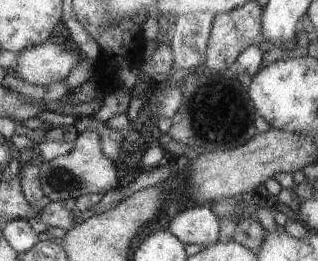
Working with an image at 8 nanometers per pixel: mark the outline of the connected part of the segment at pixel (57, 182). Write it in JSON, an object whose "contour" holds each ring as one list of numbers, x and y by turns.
{"contour":[[89,129,81,134,79,143,71,152,48,162,43,161,40,167,40,186,51,202,63,201,70,197,76,199,85,194,103,196,119,187,117,171,120,165,118,161,105,156,101,147,99,133]]}

